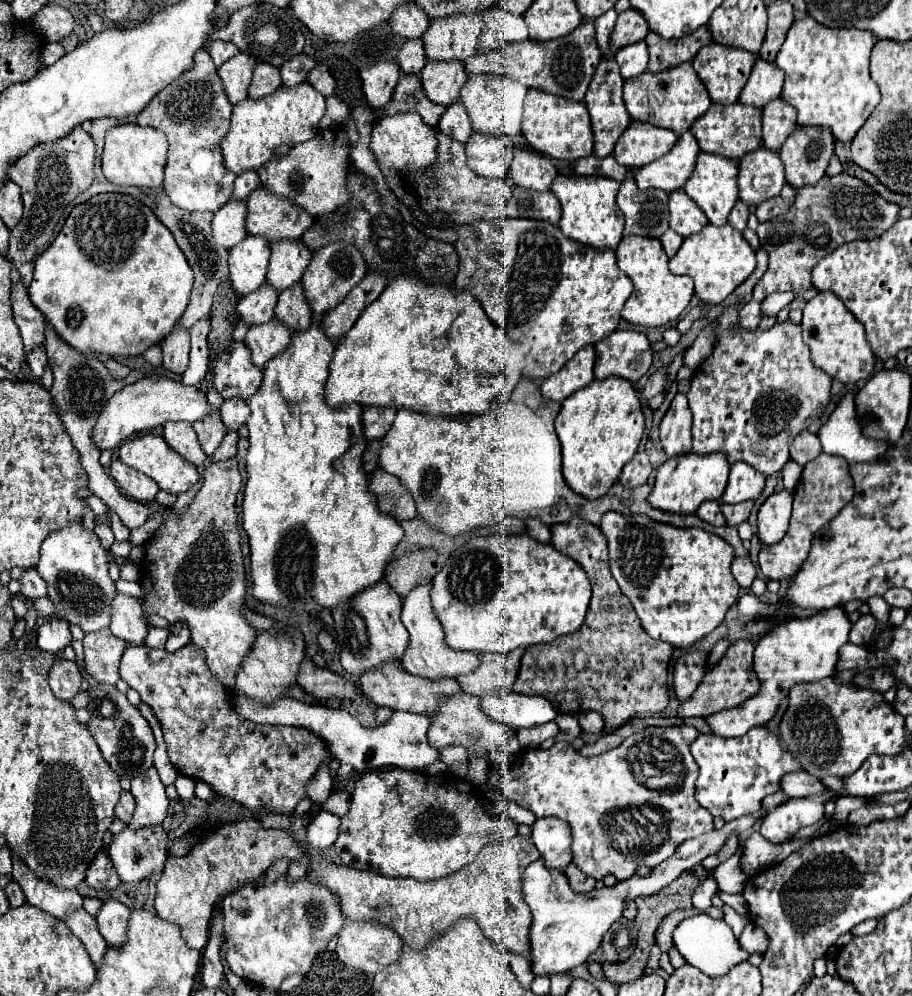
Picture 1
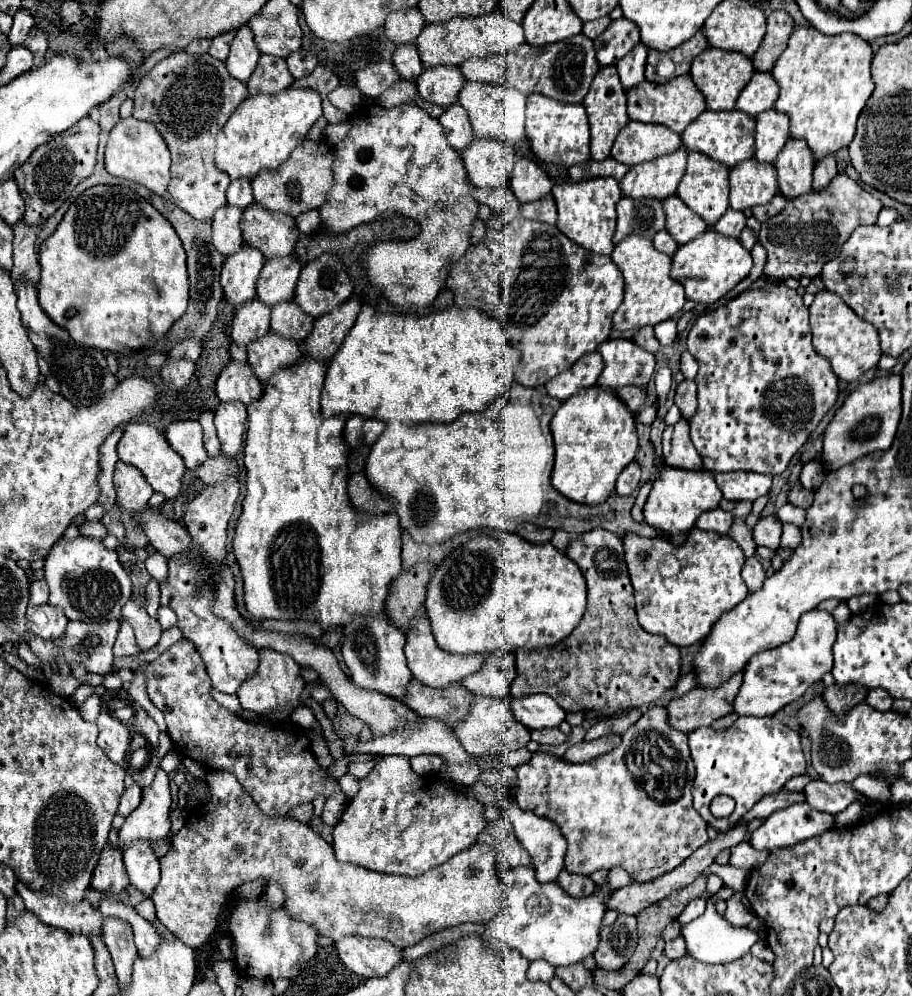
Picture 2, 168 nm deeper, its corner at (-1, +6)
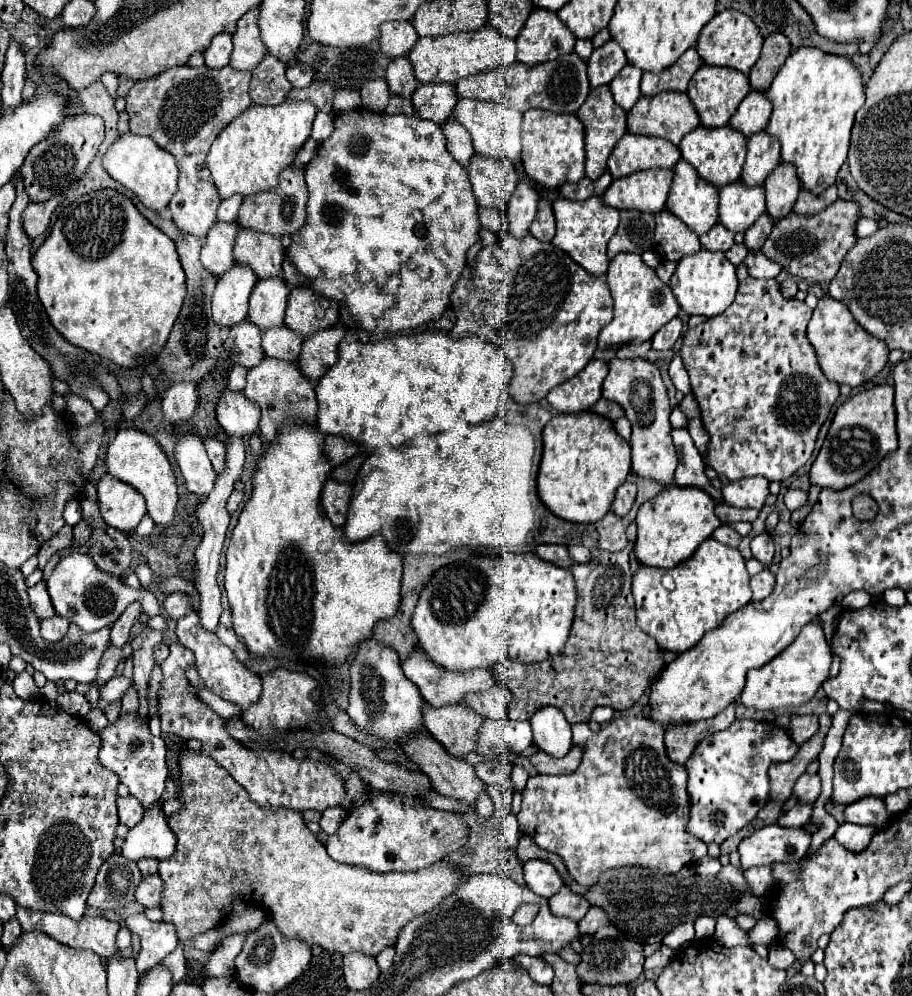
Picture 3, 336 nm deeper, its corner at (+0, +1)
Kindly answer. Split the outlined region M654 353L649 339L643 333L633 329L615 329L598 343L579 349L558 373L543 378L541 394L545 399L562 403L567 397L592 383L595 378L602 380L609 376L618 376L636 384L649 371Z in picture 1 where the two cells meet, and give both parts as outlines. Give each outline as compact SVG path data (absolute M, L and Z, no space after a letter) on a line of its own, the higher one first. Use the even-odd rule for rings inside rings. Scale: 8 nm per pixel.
M615 329L594 348L595 378L618 376L634 384L649 371L655 353L647 336L633 329Z
M585 345L554 375L543 378L540 387L545 399L562 403L576 391L592 383L596 351L594 345Z

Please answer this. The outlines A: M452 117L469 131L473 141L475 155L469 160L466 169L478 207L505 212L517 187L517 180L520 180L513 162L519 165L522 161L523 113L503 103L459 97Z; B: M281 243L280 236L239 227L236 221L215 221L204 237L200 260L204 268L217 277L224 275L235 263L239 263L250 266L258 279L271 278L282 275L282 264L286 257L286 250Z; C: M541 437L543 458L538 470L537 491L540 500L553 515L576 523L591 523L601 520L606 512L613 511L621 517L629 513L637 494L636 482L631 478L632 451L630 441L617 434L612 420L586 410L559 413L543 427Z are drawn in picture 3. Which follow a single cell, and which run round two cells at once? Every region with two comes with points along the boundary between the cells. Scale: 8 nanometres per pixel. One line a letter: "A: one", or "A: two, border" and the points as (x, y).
A: two, border (475, 153), (494, 158), (507, 158), (512, 162)
B: two, border (240, 227), (232, 247), (232, 256), (236, 262)
C: two, border (630, 478), (614, 492), (611, 510)

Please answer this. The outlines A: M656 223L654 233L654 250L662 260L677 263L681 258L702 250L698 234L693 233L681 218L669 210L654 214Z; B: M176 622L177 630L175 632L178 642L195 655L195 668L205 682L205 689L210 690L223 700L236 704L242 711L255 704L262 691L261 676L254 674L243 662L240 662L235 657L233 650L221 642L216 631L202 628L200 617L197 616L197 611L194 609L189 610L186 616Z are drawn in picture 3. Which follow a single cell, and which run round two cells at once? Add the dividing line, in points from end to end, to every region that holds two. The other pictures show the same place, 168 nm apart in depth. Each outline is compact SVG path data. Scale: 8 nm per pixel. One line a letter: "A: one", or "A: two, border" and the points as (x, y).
A: one
B: one

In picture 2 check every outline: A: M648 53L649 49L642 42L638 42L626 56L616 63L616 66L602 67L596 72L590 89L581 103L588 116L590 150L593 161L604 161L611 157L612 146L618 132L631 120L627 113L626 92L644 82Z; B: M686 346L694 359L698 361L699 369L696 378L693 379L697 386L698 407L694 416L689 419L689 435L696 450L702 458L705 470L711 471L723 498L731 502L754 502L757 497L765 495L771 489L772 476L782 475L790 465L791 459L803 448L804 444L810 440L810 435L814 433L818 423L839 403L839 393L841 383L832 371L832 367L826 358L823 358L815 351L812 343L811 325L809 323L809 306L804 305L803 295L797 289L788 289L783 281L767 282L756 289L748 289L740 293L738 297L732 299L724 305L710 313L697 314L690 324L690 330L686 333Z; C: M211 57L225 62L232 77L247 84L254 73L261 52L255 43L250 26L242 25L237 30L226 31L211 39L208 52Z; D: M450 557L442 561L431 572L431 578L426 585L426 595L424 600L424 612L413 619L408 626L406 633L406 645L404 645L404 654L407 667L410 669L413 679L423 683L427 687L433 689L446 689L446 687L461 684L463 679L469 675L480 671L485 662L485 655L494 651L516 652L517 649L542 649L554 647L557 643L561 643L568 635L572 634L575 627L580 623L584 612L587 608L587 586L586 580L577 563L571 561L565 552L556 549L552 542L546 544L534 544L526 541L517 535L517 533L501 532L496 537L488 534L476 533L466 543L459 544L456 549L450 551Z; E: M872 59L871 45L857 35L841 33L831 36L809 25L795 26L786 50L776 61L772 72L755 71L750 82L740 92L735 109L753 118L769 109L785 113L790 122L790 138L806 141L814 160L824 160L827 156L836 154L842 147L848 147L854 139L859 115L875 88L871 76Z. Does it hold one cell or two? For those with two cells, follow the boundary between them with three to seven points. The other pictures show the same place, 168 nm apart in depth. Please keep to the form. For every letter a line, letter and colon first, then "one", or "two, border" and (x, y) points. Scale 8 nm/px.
A: two, border (615, 66), (621, 86), (626, 91)
B: two, border (713, 472), (741, 469), (752, 470), (757, 473), (767, 473), (771, 476)
C: two, border (236, 30), (229, 45), (225, 61)
D: two, border (424, 611), (434, 641), (442, 649), (458, 654), (477, 653), (484, 656)
E: two, border (772, 72), (771, 76), (778, 87), (774, 108)

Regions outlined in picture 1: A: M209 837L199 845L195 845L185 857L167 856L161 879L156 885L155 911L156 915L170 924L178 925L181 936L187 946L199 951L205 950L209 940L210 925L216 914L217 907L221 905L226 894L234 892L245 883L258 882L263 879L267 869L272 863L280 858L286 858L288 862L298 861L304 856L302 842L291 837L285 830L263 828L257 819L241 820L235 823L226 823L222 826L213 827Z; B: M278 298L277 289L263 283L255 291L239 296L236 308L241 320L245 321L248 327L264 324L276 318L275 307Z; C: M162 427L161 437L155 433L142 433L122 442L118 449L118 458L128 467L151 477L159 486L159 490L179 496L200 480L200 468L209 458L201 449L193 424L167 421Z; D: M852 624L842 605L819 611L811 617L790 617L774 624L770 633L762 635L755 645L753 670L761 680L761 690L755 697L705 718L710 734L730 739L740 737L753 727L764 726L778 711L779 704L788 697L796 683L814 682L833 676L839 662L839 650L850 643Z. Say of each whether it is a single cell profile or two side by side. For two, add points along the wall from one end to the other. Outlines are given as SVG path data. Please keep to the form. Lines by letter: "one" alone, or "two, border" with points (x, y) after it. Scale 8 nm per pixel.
A: one
B: one
C: two, border (163, 436), (163, 439), (171, 447), (200, 467)
D: one

